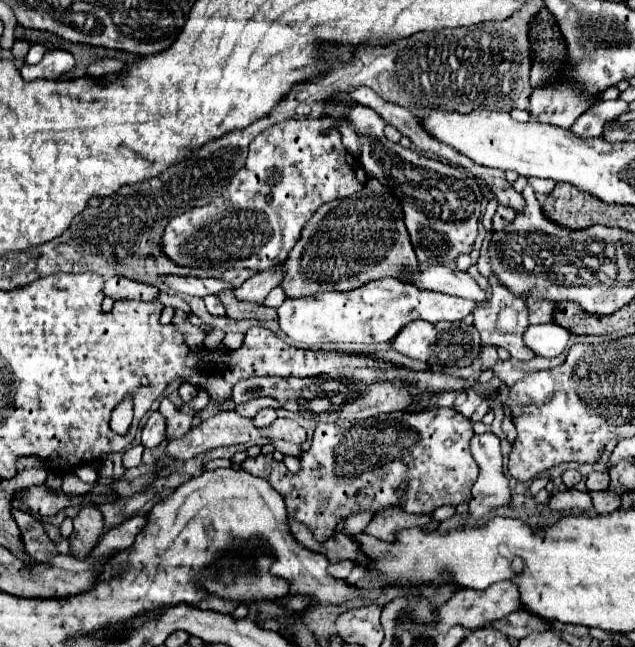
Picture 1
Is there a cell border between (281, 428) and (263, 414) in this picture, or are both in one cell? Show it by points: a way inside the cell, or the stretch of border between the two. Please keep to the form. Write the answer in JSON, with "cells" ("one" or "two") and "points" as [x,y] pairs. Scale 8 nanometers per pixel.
{"cells":"two","points":[[257,428],[262,428],[271,425],[277,418]]}

